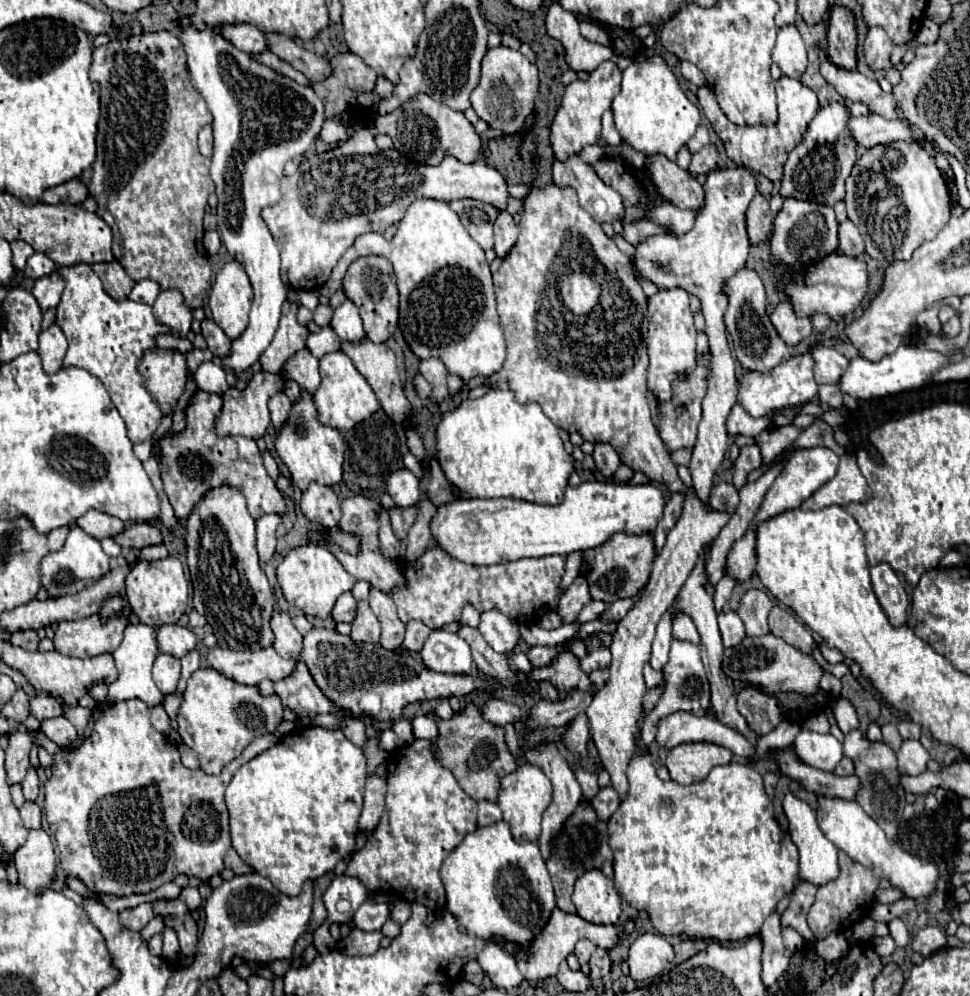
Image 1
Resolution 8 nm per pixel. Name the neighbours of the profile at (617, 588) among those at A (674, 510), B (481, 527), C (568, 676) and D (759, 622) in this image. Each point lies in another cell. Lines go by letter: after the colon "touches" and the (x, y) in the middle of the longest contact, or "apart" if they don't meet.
A: touches (653, 544)
B: touches (613, 535)
C: apart
D: apart

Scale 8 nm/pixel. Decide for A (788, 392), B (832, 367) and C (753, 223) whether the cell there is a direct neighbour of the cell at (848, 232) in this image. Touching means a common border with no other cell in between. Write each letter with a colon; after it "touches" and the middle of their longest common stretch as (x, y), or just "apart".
A: apart
B: apart
C: apart

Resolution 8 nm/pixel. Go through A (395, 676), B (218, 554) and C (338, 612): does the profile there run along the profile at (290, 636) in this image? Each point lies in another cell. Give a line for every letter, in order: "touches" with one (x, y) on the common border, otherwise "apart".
A: touches (302, 647)
B: touches (271, 628)
C: apart

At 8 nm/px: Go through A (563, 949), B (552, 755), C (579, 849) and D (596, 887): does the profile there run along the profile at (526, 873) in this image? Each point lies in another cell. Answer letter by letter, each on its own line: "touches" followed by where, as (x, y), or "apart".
A: touches (536, 937)
B: touches (540, 850)
C: touches (550, 881)
D: apart

